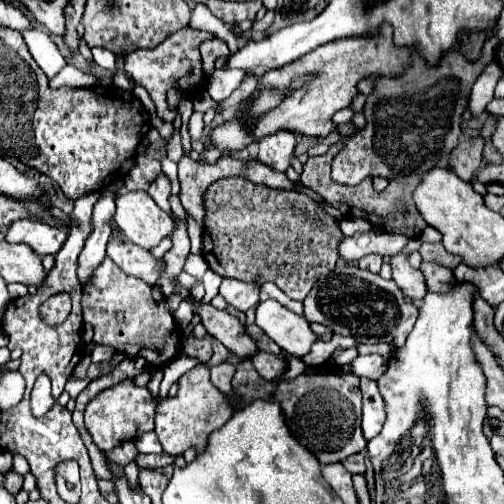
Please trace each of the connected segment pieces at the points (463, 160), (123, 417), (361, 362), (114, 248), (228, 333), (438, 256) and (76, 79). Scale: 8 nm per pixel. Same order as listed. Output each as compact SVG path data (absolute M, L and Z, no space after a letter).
M471 138L471 140L463 140L451 154L449 154L449 162L455 168L455 174L469 182L473 180L475 172L481 168L481 152L483 152L483 142L481 138Z
M127 378L103 392L99 392L85 408L85 426L93 436L93 442L101 448L115 448L121 442L137 440L143 432L149 432L155 428L153 424L155 416L155 402L147 388L135 386L133 378Z
M369 354L369 356L357 356L355 360L349 362L351 374L359 378L369 378L369 380L379 380L385 374L387 368L387 358L381 354Z
M111 238L107 244L106 255L111 260L115 260L115 264L123 272L137 276L137 278L145 280L147 284L155 284L159 278L157 258L149 250L137 248L131 242L121 242L121 240Z
M201 300L195 302L195 314L199 314L205 330L227 350L235 352L237 356L253 356L257 352L255 342L247 336L243 324L235 316L227 314L225 310L217 310L211 304L203 304Z
M439 242L439 244L423 244L423 246L419 248L419 254L421 254L423 260L439 262L439 264L443 264L443 266L447 266L447 268L455 268L457 264L461 264L461 258L449 254L449 252L443 248L441 242Z
M67 64L61 69L57 76L49 80L51 88L61 88L69 86L72 88L86 88L96 85L97 78L77 69L73 65Z

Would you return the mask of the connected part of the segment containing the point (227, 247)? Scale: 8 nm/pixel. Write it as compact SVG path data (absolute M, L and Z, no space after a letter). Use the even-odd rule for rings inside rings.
M223 178L213 182L205 192L205 230L203 230L203 256L213 272L241 282L265 276L294 300L303 300L315 280L335 268L339 258L337 244L343 240L339 222L325 212L323 204L297 190L279 190L265 184L253 184L245 178Z

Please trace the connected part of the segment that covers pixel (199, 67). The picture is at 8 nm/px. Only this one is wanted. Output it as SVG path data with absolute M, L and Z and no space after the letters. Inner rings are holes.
M183 28L175 34L171 34L167 40L163 40L157 48L153 50L135 50L125 58L125 72L129 74L129 78L143 86L151 100L155 102L157 108L157 116L163 122L173 124L177 118L177 108L169 108L167 104L167 92L179 90L179 92L187 92L189 96L195 96L199 90L203 90L205 86L205 72L203 72L203 64L201 64L201 52L199 46L205 40L213 40L215 34L211 32L199 32L199 30L191 30L191 28Z

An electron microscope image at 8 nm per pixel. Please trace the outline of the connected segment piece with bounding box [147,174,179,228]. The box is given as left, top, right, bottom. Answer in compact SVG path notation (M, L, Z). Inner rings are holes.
M163 174L163 176L159 176L153 184L151 184L151 188L147 190L147 194L159 204L159 208L163 208L165 212L169 212L171 216L173 216L173 222L175 222L175 228L177 228L177 218L175 218L175 214L171 212L171 208L169 208L169 196L171 196L171 182L169 182L169 178Z

